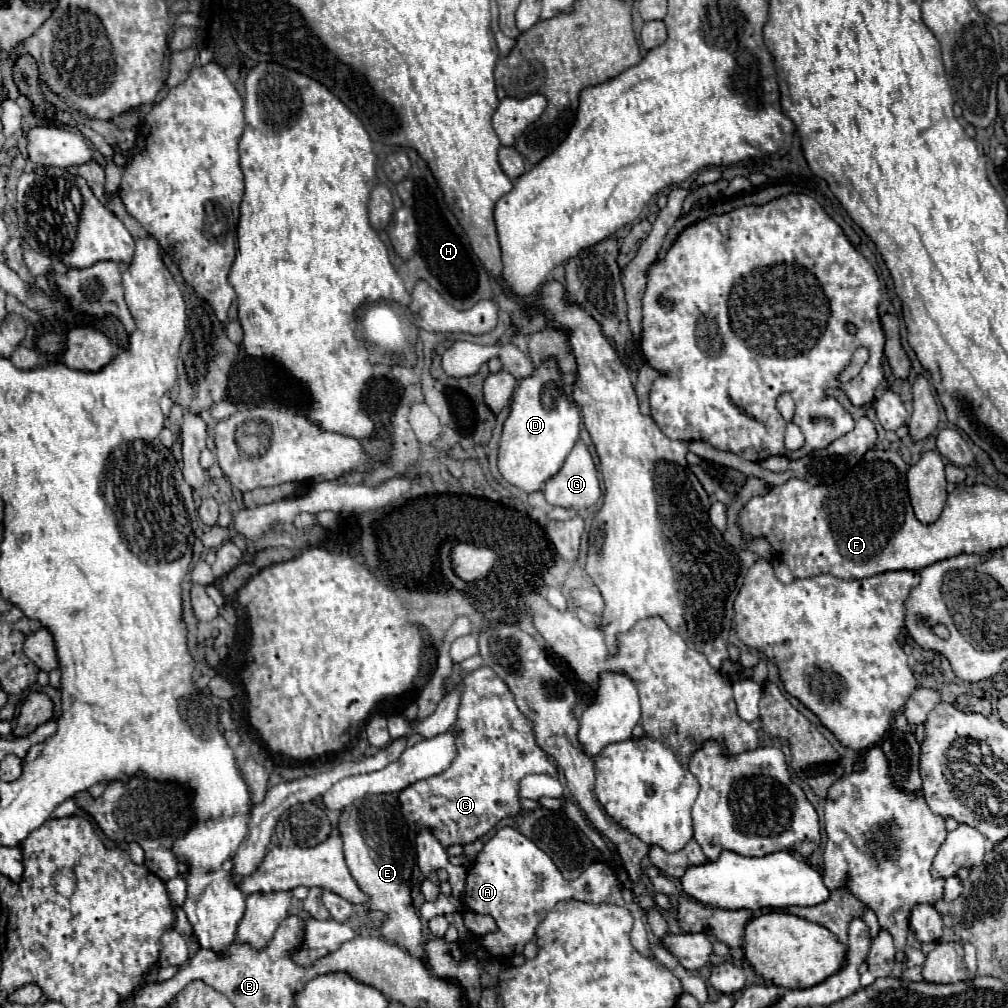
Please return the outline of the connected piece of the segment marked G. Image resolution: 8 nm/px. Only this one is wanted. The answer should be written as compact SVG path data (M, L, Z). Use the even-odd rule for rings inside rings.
M577 442L569 452L563 468L545 482L545 500L551 506L583 510L593 506L601 496L597 468L585 442Z

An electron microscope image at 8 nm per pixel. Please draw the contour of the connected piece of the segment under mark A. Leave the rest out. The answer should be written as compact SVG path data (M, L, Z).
M511 826L501 828L479 852L475 866L467 874L463 902L471 912L489 914L497 922L497 930L487 932L483 936L485 946L481 946L481 948L493 958L509 958L509 956L519 954L523 950L523 946L529 940L533 940L535 928L545 918L545 914L559 900L569 900L569 898L583 900L583 902L609 902L609 904L629 908L629 912L635 918L631 942L639 954L653 958L653 952L651 952L649 940L647 940L647 932L645 932L645 924L643 924L641 908L635 902L627 904L621 898L621 886L609 864L595 862L575 882L567 882L561 876L561 872L557 870L557 866L553 864L553 860L543 850L539 850L529 838L525 838L521 832L517 832Z

